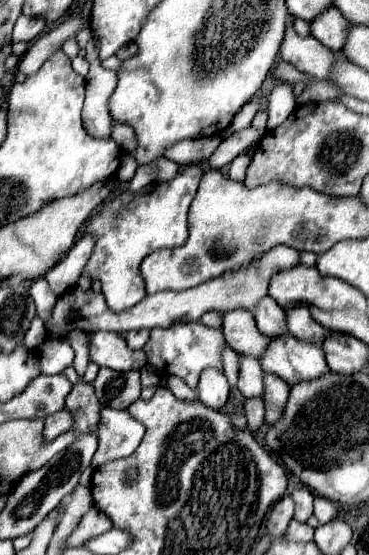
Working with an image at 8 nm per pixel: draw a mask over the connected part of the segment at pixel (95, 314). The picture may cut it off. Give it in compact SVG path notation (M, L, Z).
M276 246L274 250L262 254L262 258L250 262L248 266L244 266L242 270L236 270L234 274L224 274L216 280L210 280L206 284L200 284L196 288L190 290L182 290L182 292L158 292L152 296L146 296L142 302L138 302L136 306L122 310L122 312L112 312L106 302L102 292L94 292L90 290L82 290L82 288L74 288L66 294L62 294L54 308L52 308L52 316L46 324L46 328L60 336L66 338L74 328L94 334L100 330L108 330L108 332L130 332L130 330L142 330L142 328L168 328L176 322L196 322L200 320L202 314L210 312L210 310L220 310L220 312L230 312L236 308L254 308L256 302L260 302L266 294L268 294L268 284L270 278L282 270L294 268L300 264L300 250L294 250L290 246Z

